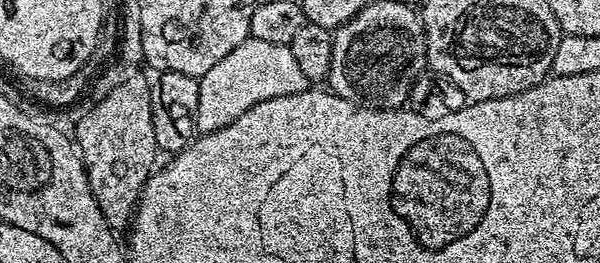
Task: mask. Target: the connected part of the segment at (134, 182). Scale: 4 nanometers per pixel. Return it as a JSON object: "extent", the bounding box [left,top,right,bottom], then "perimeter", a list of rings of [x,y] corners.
{"extent":[73,76,159,234],"perimeter":[[[139,76],[125,80],[121,88],[117,88],[83,120],[81,127],[73,131],[90,191],[106,223],[117,234],[130,227],[144,184],[156,165],[156,156],[159,156],[156,132],[153,131],[151,87],[149,80],[141,80]]]}

